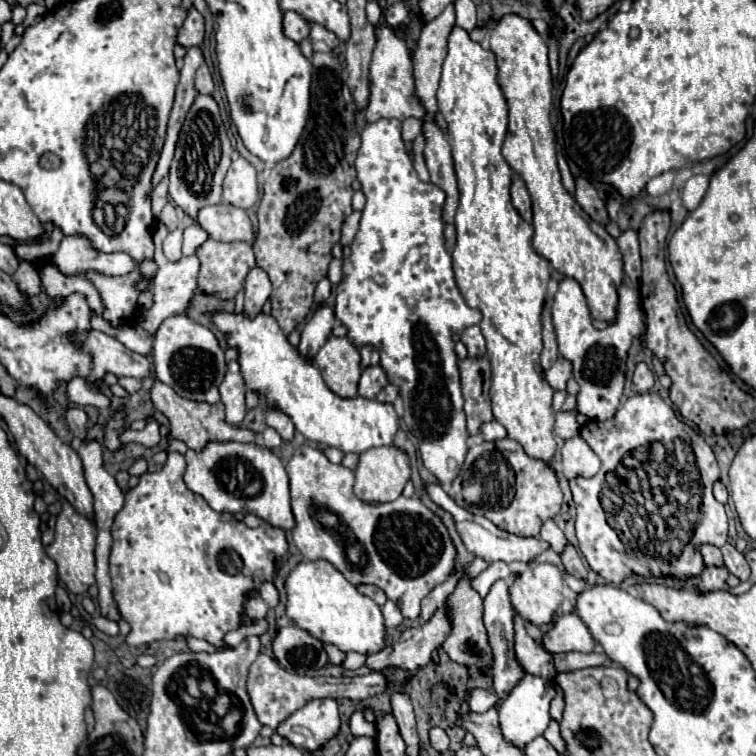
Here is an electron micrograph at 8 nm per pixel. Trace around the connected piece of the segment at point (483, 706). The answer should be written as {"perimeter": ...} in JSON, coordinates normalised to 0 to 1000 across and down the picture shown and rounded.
{"perimeter":[[[622,910],[616,913],[616,929],[622,934],[622,939],[627,942],[643,942],[646,937],[651,937],[656,931],[656,918],[638,913],[638,910]]]}

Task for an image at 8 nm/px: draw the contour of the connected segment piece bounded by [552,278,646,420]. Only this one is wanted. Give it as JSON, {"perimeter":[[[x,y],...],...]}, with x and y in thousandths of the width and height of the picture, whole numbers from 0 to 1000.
{"perimeter":[[[746,368],[738,378],[738,386],[733,389],[733,402],[730,402],[730,426],[735,434],[735,447],[738,447],[738,463],[741,471],[746,471],[754,481],[757,481],[757,495],[759,503],[767,508],[767,519],[762,521],[765,537],[762,542],[783,556],[807,556],[820,534],[823,519],[825,519],[825,505],[828,505],[828,474],[831,474],[831,463],[836,458],[836,447],[847,444],[854,437],[854,421],[852,421],[852,410],[847,405],[847,389],[839,378],[833,378],[831,373],[823,373],[823,378],[817,381],[817,418],[815,423],[802,434],[802,437],[788,437],[783,431],[783,421],[778,413],[778,402],[775,394],[767,384],[767,376],[759,368]]]}

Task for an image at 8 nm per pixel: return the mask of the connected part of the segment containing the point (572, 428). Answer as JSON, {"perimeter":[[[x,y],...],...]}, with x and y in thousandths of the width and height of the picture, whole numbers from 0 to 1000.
{"perimeter":[[[738,545],[735,558],[733,558],[733,571],[743,579],[751,582],[767,571],[767,563],[762,558],[762,545]]]}

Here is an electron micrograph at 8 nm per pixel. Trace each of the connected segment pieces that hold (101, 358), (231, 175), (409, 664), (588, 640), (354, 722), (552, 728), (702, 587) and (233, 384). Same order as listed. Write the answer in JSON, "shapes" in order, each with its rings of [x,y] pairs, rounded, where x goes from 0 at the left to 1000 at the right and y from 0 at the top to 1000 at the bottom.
{"shapes":[[[[119,437],[111,463],[119,466],[124,474],[124,487],[114,500],[116,505],[138,500],[140,492],[148,492],[151,497],[177,500],[193,500],[198,495],[198,481],[193,471],[172,466],[164,455],[159,455],[148,444],[140,444],[138,439]]],[[[315,206],[299,235],[296,235],[296,254],[294,254],[294,265],[315,272],[315,275],[333,275],[341,265],[341,241],[339,241],[339,225],[331,214],[325,214],[320,206]]],[[[579,804],[574,815],[553,831],[540,831],[532,836],[532,841],[511,860],[500,865],[489,865],[484,873],[484,881],[492,886],[505,884],[537,884],[550,886],[569,876],[571,862],[585,854],[585,849],[593,844],[593,836],[598,833],[593,804]]],[[[743,812],[733,820],[733,828],[717,839],[717,857],[728,865],[749,865],[757,860],[783,862],[786,844],[762,812]]],[[[471,939],[463,950],[463,971],[466,974],[489,974],[496,976],[497,960],[481,950],[481,939]]],[[[728,955],[728,960],[722,963],[722,968],[720,968],[720,976],[741,995],[741,997],[749,997],[749,987],[746,987],[746,979],[741,976],[741,966],[738,966],[741,960],[738,960],[738,955]]],[[[937,749],[937,751],[929,757],[921,780],[926,780],[926,783],[955,780],[955,778],[960,778],[958,770],[960,770],[963,759],[966,759],[966,757],[963,757],[960,749]]],[[[307,476],[302,481],[296,505],[291,508],[291,526],[294,526],[294,534],[299,537],[299,558],[307,563],[315,563],[325,550],[323,521],[325,521],[323,500],[315,489],[315,479]]]]}

